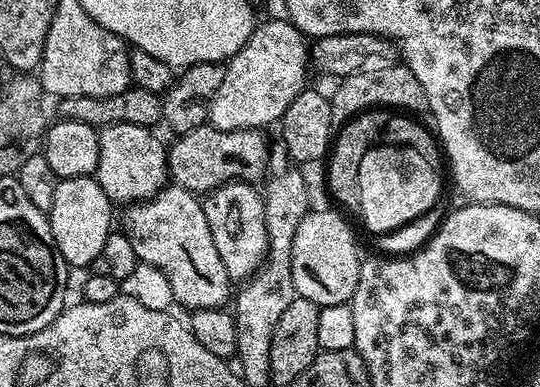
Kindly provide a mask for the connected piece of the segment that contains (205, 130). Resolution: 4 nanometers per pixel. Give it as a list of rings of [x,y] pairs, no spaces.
[[[207,123],[198,125],[196,129],[188,133],[178,134],[174,138],[175,142],[170,142],[169,152],[167,154],[170,180],[174,184],[185,187],[196,195],[206,195],[219,185],[224,185],[227,181],[262,182],[269,169],[269,144],[267,145],[267,135],[262,129],[221,131],[220,129],[211,128],[210,124]]]

